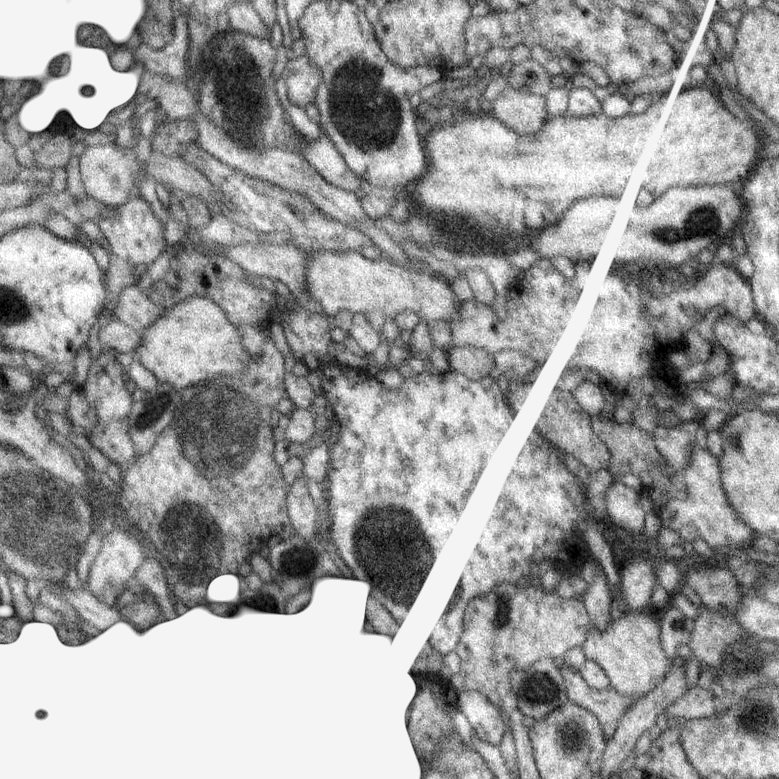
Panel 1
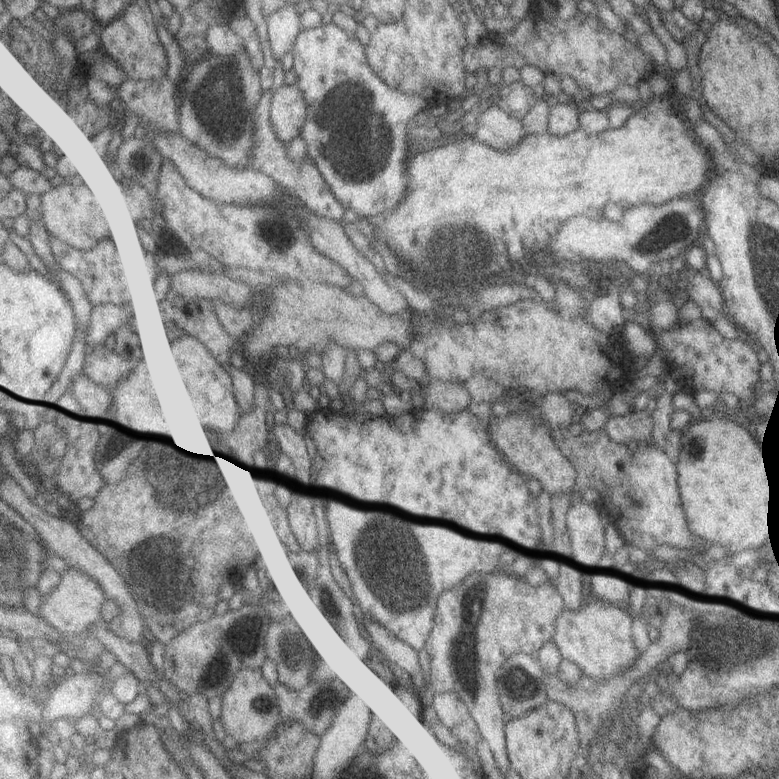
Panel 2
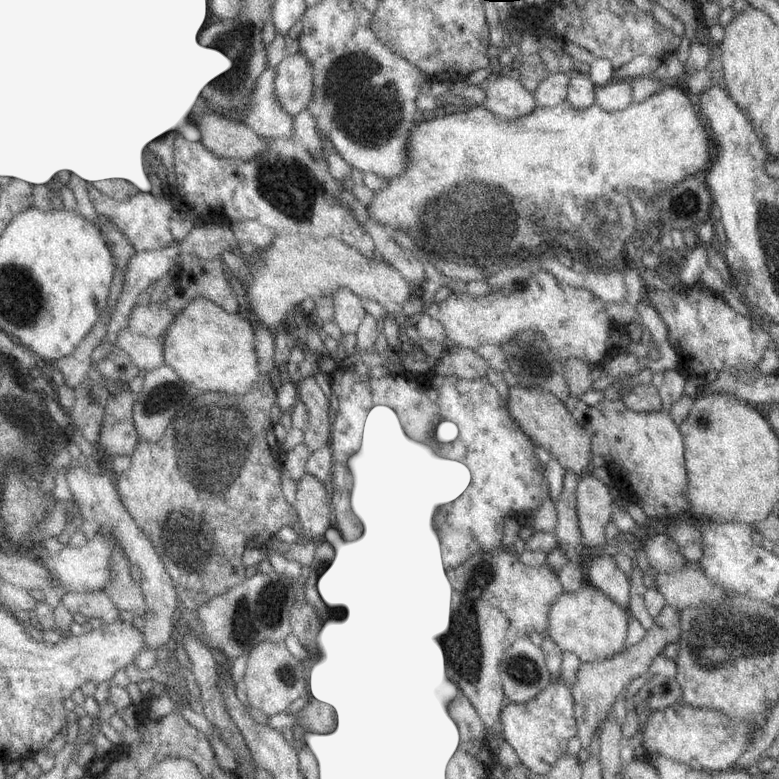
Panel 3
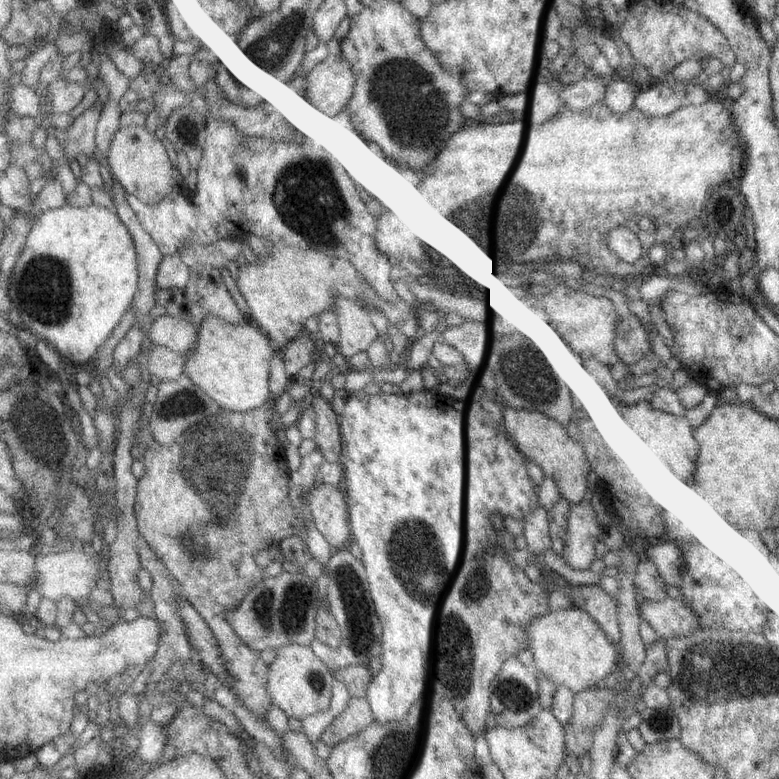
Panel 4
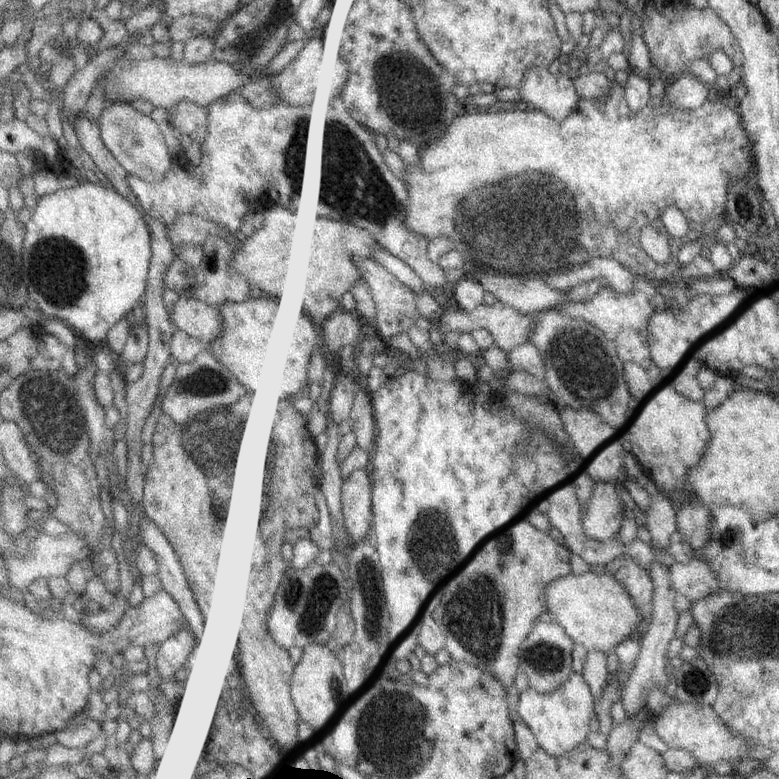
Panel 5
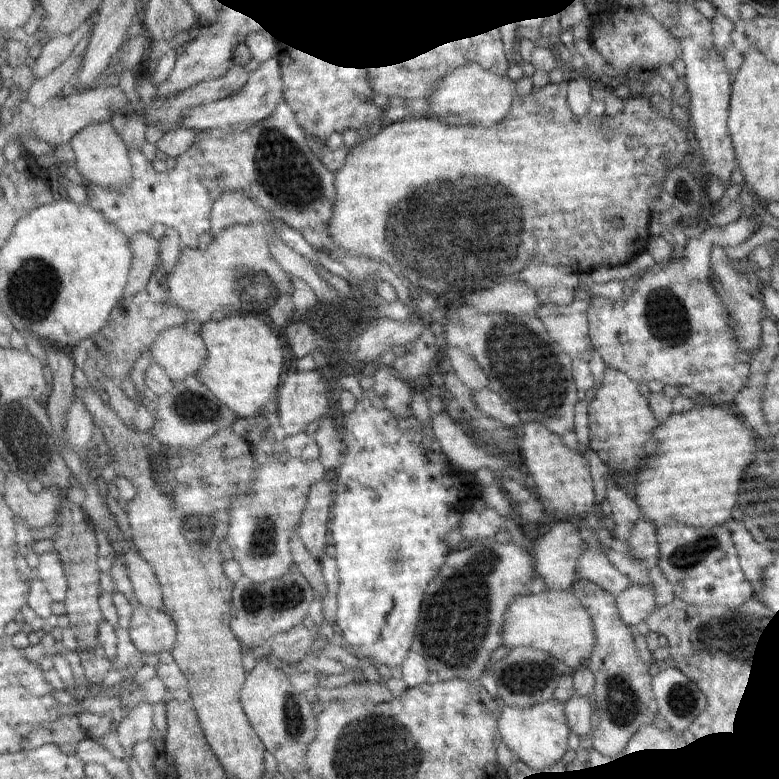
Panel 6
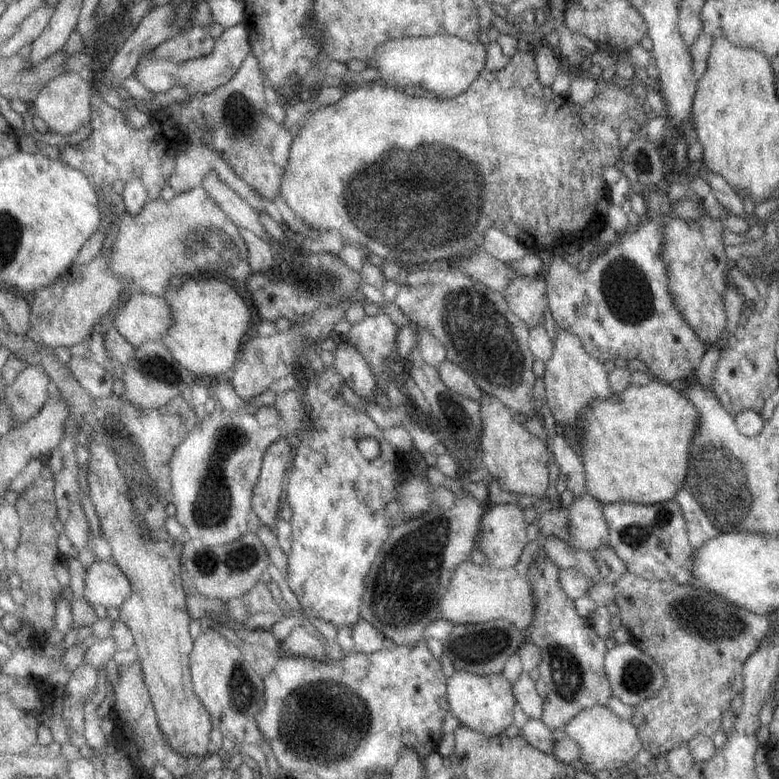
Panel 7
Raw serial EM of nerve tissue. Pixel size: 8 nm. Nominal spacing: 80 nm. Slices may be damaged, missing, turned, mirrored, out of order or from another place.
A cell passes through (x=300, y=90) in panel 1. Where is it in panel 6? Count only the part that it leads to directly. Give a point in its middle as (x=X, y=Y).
(x=259, y=100)

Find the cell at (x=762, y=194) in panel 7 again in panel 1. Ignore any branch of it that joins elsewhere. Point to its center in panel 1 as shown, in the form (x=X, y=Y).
(x=775, y=69)

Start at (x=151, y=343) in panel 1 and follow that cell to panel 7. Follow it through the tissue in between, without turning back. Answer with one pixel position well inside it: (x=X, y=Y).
(x=211, y=316)

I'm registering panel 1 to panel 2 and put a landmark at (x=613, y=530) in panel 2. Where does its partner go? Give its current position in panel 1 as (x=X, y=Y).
(x=649, y=516)

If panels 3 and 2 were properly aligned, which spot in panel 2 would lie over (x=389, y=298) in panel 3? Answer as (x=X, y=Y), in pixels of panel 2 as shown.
(x=367, y=341)

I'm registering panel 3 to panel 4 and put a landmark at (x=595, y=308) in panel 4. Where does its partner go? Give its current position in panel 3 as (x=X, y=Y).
(x=577, y=302)

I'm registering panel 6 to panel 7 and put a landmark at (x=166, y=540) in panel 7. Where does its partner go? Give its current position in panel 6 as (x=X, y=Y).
(x=212, y=578)

